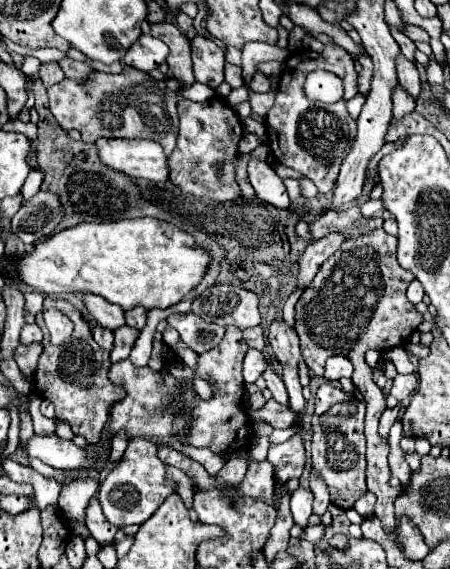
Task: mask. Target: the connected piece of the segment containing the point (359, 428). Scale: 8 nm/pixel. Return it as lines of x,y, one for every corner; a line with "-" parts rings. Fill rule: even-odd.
323,384
315,396
315,414
313,414
313,472
323,478
329,486
331,502
343,510
353,508
357,498
365,494
365,436
363,436
363,416
365,402
355,396
345,394
333,384

